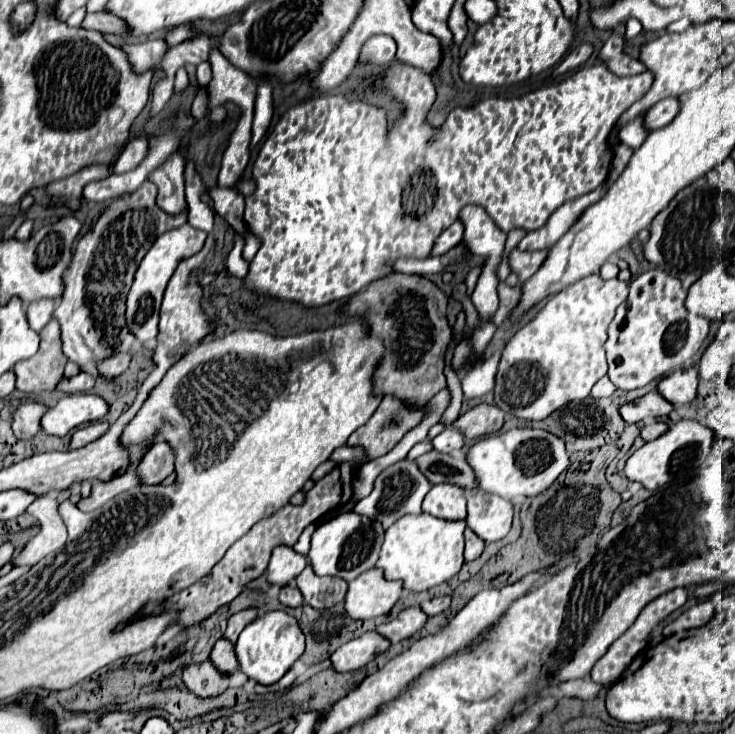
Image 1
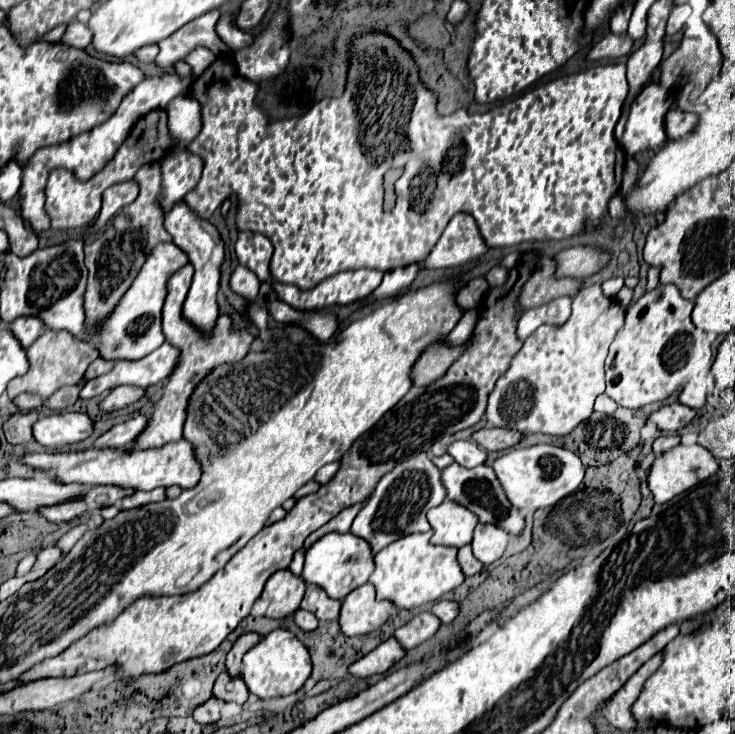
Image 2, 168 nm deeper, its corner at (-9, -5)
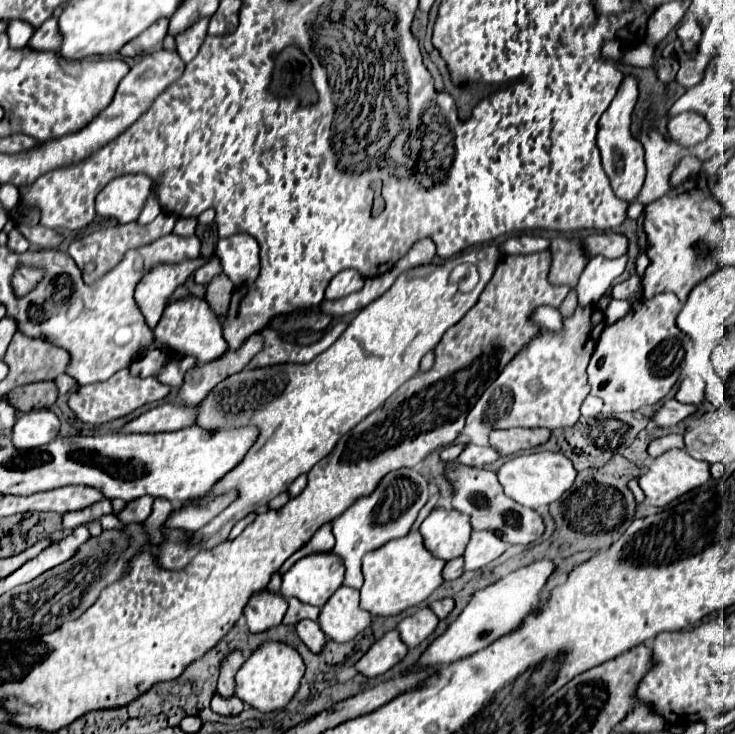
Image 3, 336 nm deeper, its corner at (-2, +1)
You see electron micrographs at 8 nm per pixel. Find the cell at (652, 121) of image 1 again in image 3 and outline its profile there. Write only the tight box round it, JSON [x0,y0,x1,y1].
[667,111,709,147]

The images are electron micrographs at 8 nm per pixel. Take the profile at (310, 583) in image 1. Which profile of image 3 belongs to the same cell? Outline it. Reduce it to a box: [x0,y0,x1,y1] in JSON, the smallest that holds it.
[283,597,321,625]

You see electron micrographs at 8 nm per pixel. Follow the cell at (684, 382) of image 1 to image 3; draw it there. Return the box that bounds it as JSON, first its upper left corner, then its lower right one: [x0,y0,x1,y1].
[675,377,703,405]

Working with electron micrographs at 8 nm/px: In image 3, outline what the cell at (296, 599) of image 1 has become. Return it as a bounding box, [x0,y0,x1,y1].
[295,619,327,653]

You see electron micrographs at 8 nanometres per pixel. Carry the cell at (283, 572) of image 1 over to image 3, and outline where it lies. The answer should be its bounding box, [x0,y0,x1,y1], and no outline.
[245,589,287,633]

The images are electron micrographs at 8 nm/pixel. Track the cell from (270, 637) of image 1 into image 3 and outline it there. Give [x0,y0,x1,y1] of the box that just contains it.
[235,641,305,713]

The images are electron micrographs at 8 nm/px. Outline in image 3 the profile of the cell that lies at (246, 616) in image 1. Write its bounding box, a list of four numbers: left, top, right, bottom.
[217,649,245,697]

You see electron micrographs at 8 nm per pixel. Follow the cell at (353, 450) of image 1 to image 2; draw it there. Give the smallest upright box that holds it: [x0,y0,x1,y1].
[314,463,338,485]

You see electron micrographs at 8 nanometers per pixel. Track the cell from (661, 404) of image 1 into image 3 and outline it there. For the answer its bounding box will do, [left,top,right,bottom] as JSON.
[653,399,695,427]

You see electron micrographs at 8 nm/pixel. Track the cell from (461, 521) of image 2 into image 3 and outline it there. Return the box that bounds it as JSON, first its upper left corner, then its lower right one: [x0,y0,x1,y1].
[419,507,471,561]

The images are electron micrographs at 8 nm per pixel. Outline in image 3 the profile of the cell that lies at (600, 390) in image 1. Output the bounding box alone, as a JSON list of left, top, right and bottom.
[581,395,603,417]

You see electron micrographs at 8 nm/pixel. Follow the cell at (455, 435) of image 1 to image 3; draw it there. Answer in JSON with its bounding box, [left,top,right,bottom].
[457,443,499,467]

